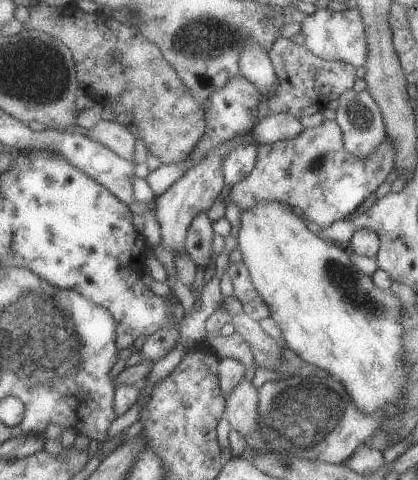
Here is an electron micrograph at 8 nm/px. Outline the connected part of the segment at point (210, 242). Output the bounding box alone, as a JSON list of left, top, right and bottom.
[185,211,218,270]

